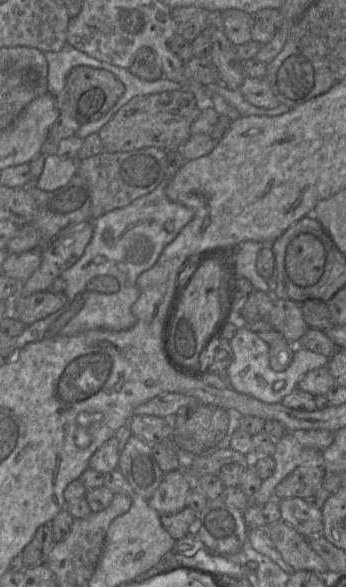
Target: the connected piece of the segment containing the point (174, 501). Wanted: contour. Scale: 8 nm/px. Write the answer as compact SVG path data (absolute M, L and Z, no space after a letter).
M178 470L164 473L161 483L148 499L161 516L181 511L187 506L191 482Z

